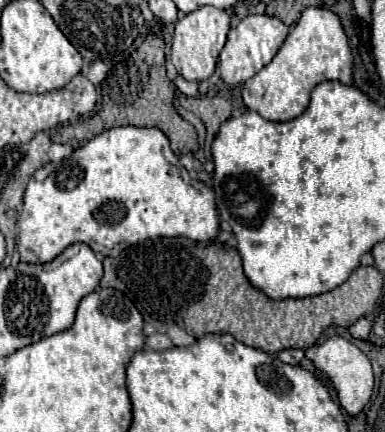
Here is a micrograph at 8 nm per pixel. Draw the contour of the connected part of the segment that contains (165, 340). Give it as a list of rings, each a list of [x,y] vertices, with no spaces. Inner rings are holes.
[[[154,333],[154,335],[148,335],[146,337],[146,349],[154,349],[154,351],[166,351],[166,349],[172,349],[174,343],[170,341],[168,335],[162,335],[162,333]]]

